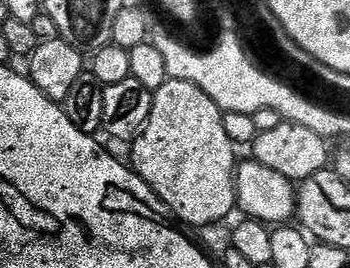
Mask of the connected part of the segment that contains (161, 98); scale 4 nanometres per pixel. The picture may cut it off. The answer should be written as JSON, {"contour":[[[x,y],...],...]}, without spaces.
{"contour":[[[169,78],[159,90],[153,92],[151,117],[140,135],[132,140],[132,147],[131,166],[133,170],[186,228],[209,227],[212,223],[221,223],[232,211],[235,211],[238,152],[233,146],[231,137],[227,137],[227,132],[223,129],[221,108],[215,105],[215,101],[211,101],[211,97],[207,97],[207,93],[203,93],[203,89],[187,81]]]}

